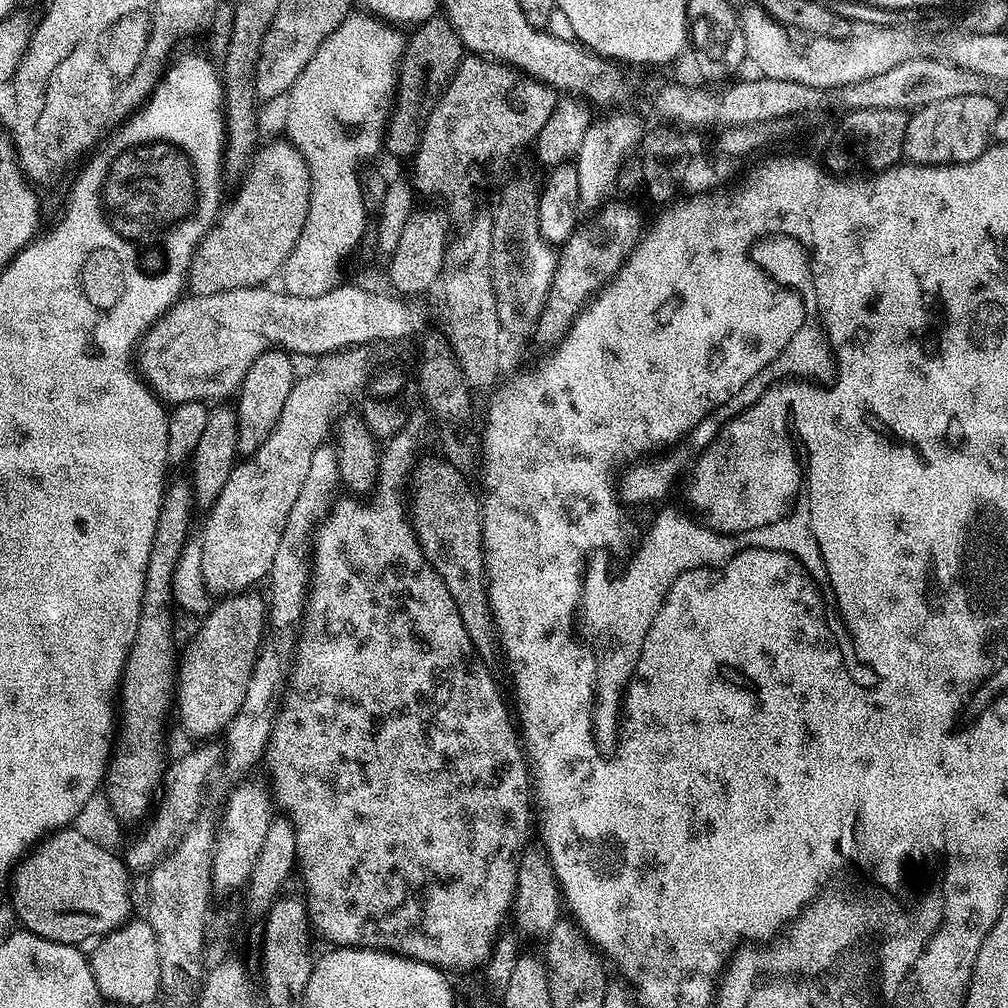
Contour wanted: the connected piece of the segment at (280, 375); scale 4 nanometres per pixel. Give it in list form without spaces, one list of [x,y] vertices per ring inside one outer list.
[[[283,350],[263,352],[250,366],[246,378],[240,383],[238,389],[240,401],[234,404],[234,411],[240,435],[236,447],[241,457],[248,458],[257,452],[278,426],[286,398],[289,398],[291,388],[298,379],[298,373],[292,369],[292,360],[293,357]]]

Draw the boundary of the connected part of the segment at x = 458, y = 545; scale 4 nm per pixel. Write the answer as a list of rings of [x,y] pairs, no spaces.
[[[439,455],[428,456],[419,461],[410,473],[410,492],[406,500],[406,512],[410,517],[412,533],[420,543],[426,562],[442,578],[458,614],[466,626],[466,634],[476,647],[476,653],[485,662],[498,652],[497,634],[492,623],[492,612],[488,605],[486,577],[484,575],[484,543],[480,522],[481,497],[472,493],[469,477],[459,473],[454,466]]]

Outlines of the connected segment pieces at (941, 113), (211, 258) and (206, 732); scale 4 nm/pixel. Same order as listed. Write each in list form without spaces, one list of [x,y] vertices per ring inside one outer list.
[[[983,91],[969,96],[947,98],[911,113],[904,135],[904,156],[913,164],[969,164],[990,144],[998,105]]]
[[[281,138],[273,144],[259,149],[252,157],[252,163],[243,177],[244,185],[232,205],[227,205],[218,220],[218,230],[213,230],[200,241],[192,254],[192,264],[188,268],[186,288],[193,296],[218,294],[235,288],[259,288],[269,283],[272,275],[279,273],[288,256],[302,234],[310,198],[312,197],[312,180],[300,151],[287,139]]]
[[[249,590],[216,602],[212,613],[200,624],[178,660],[178,683],[174,704],[180,708],[180,724],[201,742],[216,738],[242,710],[246,686],[256,657],[266,640],[266,600]]]

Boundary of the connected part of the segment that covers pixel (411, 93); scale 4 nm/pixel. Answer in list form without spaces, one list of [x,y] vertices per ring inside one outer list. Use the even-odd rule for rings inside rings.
[[[437,14],[435,16],[431,16],[430,19],[425,20],[423,24],[419,25],[415,29],[416,32],[413,36],[409,35],[407,37],[405,46],[404,46],[404,58],[400,62],[400,70],[398,73],[398,87],[396,90],[396,94],[394,97],[394,111],[389,115],[388,118],[388,127],[384,133],[384,148],[386,152],[389,152],[392,155],[392,158],[398,158],[394,156],[408,156],[411,157],[413,153],[415,153],[416,149],[420,146],[420,133],[424,130],[424,123],[428,120],[428,111],[431,109],[432,105],[436,103],[437,100],[440,99],[441,92],[444,91],[445,88],[448,87],[448,83],[452,81],[452,75],[456,73],[456,67],[460,65],[461,60],[464,59],[466,55],[466,49],[464,47],[464,43],[462,42],[462,38],[460,35],[454,30],[454,26],[450,23],[447,16],[443,14]]]

